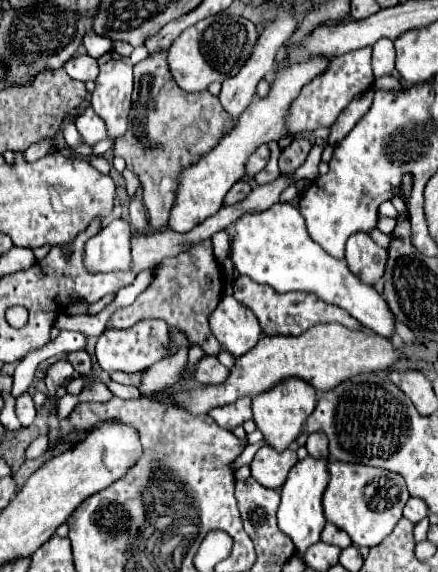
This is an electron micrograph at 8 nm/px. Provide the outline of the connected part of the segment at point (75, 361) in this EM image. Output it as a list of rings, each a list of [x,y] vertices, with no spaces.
[[[77,350],[67,354],[67,360],[73,364],[73,368],[80,375],[88,375],[91,372],[91,356],[85,350]]]

